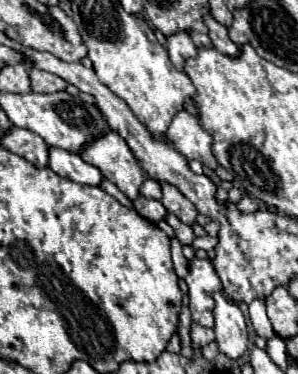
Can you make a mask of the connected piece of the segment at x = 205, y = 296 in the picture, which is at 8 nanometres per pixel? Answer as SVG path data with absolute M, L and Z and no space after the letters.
M192 259L190 261L190 273L186 275L188 283L188 297L190 297L190 311L192 311L192 321L204 325L204 327L214 327L214 299L212 293L216 289L222 289L222 283L210 263L210 259Z

